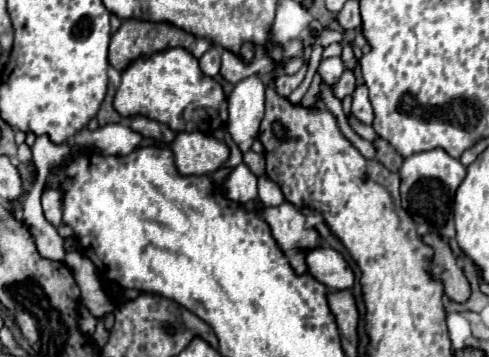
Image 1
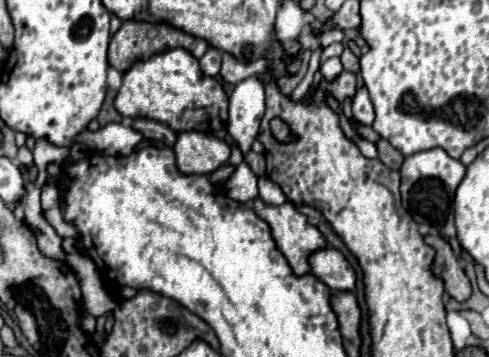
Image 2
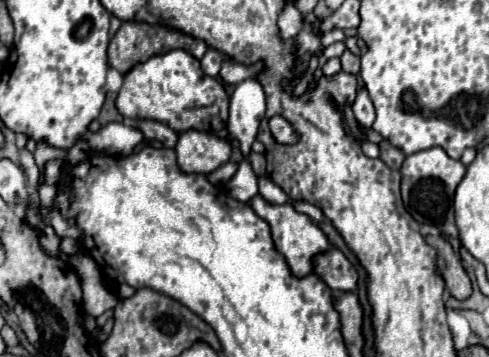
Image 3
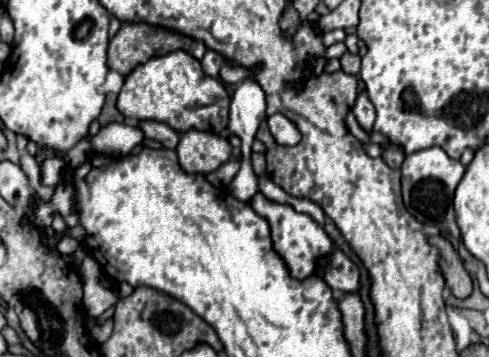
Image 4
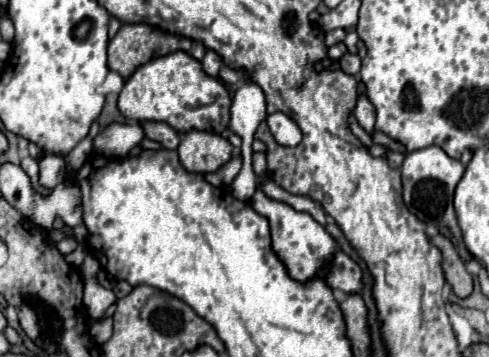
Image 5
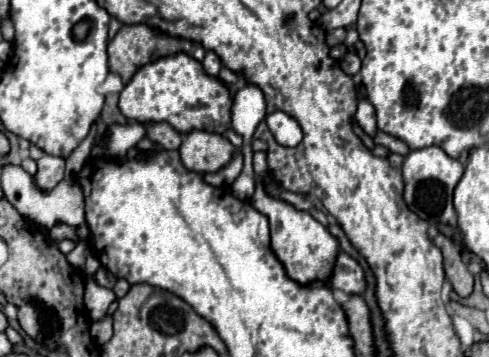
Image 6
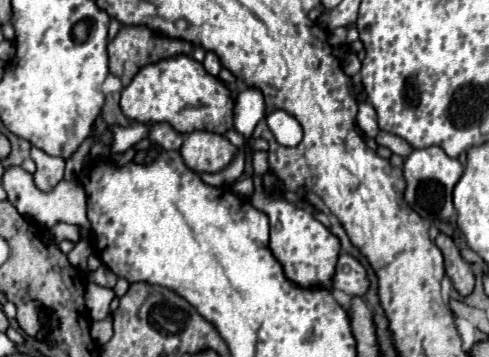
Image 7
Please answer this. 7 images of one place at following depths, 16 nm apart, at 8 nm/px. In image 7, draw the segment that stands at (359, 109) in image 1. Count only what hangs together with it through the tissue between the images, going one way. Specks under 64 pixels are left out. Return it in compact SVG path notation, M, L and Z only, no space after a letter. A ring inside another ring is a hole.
M368 102L360 104L360 110L358 110L358 128L364 132L366 138L376 138L376 134L378 134L376 110Z

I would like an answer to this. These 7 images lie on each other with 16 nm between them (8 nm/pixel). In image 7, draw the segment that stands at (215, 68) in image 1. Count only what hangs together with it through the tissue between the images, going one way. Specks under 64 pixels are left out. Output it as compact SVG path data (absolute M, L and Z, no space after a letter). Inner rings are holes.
M206 52L206 58L204 58L204 68L206 68L206 72L208 72L208 74L212 74L212 76L218 76L218 72L222 70L220 60L218 60L218 56L216 56L214 52Z

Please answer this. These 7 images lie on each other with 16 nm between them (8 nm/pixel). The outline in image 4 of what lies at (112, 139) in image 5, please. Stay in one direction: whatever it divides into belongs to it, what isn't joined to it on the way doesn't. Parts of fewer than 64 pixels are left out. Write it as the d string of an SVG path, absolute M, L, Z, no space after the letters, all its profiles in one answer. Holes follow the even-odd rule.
M108 124L92 138L92 148L104 156L128 156L140 140L144 132L138 124Z

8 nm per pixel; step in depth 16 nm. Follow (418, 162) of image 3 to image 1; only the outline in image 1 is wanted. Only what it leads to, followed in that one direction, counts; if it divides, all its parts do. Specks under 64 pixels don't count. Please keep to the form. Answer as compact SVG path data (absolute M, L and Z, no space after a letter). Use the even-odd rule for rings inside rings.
M442 148L426 150L412 154L404 160L400 168L400 194L402 194L402 208L414 218L418 226L430 226L434 228L444 240L450 240L456 236L454 228L454 214L452 214L452 200L454 192L460 186L460 180L464 180L466 168L460 160L448 156Z

